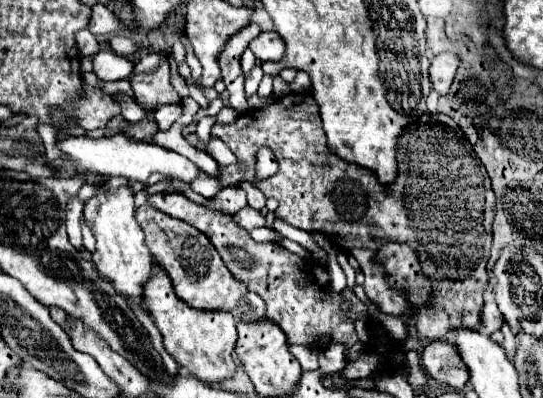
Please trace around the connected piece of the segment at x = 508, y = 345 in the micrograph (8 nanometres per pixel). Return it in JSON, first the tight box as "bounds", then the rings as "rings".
{"bounds":[501,320,516,361],"rings":[[[505,320],[503,321],[501,332],[504,335],[504,341],[502,343],[502,347],[505,350],[507,358],[510,361],[513,361],[513,357],[515,356],[515,351],[516,351],[515,337],[513,333],[511,332],[509,325],[506,323]]]}

